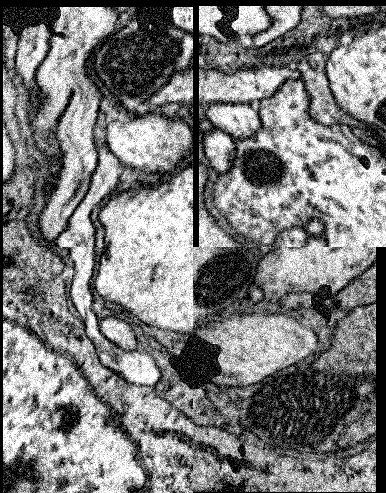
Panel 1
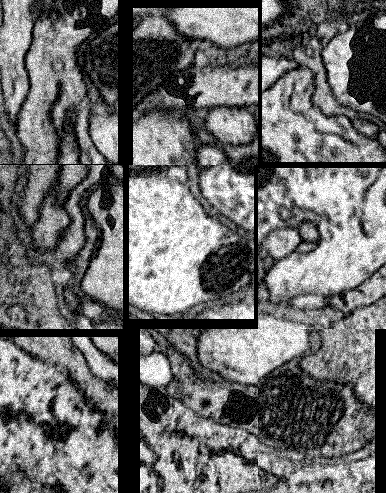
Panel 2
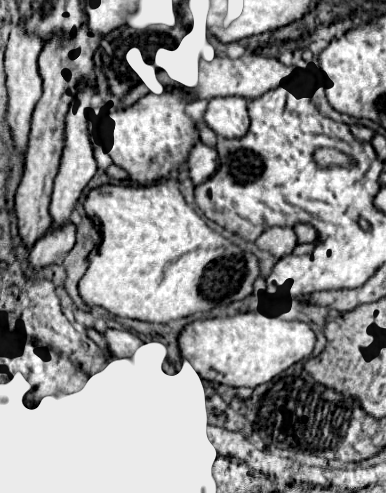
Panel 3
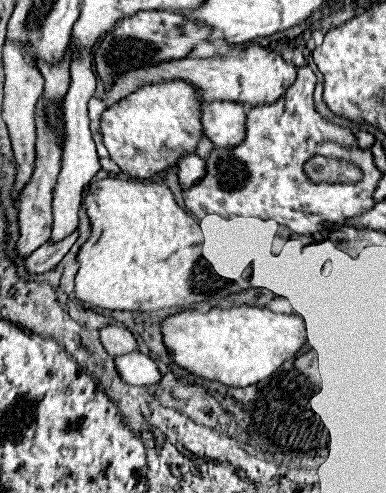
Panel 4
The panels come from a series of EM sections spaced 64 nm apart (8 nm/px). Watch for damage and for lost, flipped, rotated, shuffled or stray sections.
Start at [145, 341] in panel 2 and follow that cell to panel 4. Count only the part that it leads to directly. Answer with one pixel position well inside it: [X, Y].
[117, 341]

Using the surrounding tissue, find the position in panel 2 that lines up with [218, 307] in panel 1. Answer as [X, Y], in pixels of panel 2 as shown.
[229, 293]

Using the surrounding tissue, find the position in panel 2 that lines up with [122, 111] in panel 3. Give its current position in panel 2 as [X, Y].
[110, 111]

